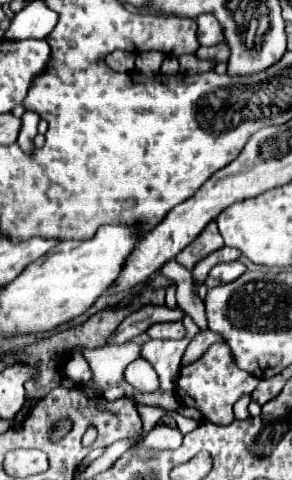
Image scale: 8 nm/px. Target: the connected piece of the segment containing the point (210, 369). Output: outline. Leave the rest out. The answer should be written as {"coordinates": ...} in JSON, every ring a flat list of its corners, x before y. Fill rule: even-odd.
{"coordinates":[[220,342,220,344,212,344,198,360,180,368,176,394,180,396,182,404,190,404,206,420,226,426,226,424,232,424,234,420,234,414,232,414,234,402,240,400,242,396,248,396,256,388,256,384,258,384,258,378,234,366,230,358,230,348,224,342]]}

